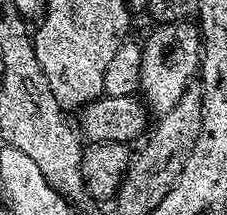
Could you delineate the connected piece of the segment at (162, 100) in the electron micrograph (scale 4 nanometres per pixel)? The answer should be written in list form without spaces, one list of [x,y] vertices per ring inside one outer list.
[[[191,22],[158,25],[142,43],[142,64],[140,93],[144,101],[155,111],[162,114],[171,111],[180,100],[181,94],[198,73],[198,54],[201,37],[198,27]]]

